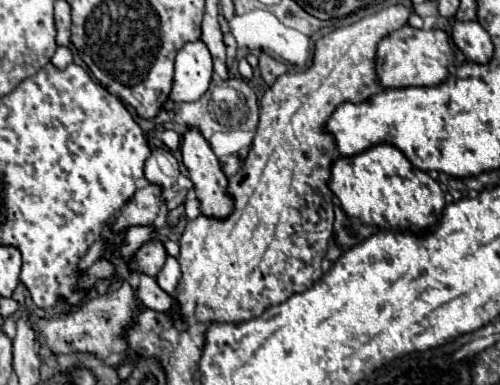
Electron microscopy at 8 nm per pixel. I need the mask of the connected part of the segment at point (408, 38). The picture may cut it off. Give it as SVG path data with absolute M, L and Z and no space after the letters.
M403 26L397 34L387 34L377 48L377 76L385 88L403 88L403 86L439 86L449 76L449 66L455 58L455 52L449 44L447 32L419 30Z

